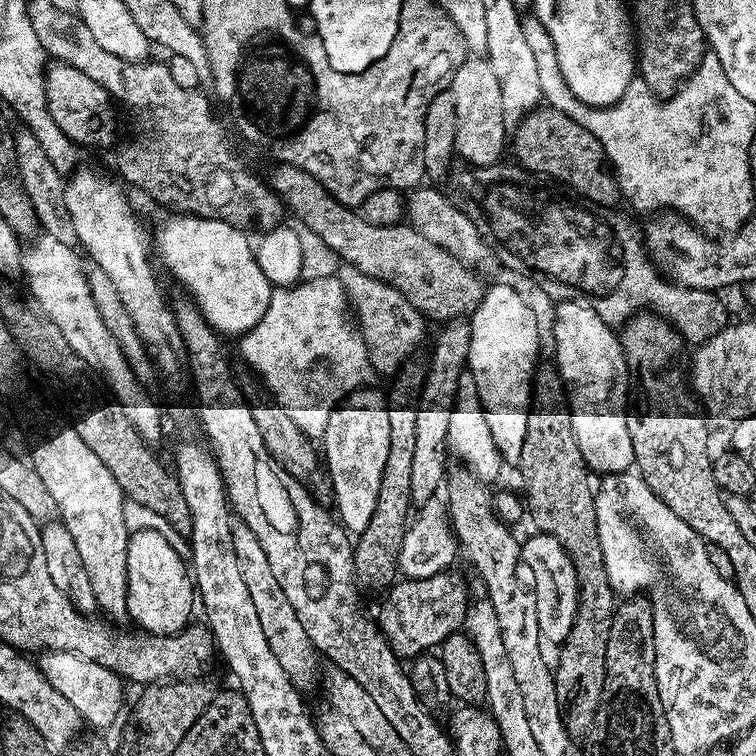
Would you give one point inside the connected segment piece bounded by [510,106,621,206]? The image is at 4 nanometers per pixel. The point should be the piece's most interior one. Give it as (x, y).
(547, 141)

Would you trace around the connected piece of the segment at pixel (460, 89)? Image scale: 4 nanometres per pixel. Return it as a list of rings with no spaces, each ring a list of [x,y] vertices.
[[[480,54],[469,55],[468,59],[458,66],[458,70],[452,75],[450,90],[454,94],[454,106],[458,110],[458,134],[456,135],[456,156],[464,159],[465,165],[473,168],[490,166],[501,163],[500,156],[506,152],[506,129],[504,115],[502,114],[502,86],[498,86],[498,74],[494,74],[494,66],[490,66],[487,58]]]

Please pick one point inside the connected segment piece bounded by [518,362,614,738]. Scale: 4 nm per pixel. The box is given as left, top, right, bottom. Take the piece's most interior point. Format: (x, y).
(561, 497)

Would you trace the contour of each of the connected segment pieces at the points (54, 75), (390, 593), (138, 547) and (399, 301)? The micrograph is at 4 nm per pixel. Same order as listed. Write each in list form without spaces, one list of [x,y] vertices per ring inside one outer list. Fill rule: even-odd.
[[[52,62],[44,73],[44,89],[50,116],[63,132],[77,145],[108,144],[112,140],[112,131],[116,128],[116,120],[112,117],[113,101],[108,92],[94,82],[87,74],[82,74],[69,64]]]
[[[445,570],[421,580],[404,578],[388,588],[378,615],[378,627],[397,658],[415,658],[427,653],[440,646],[448,636],[461,631],[470,599],[463,578],[454,573]]]
[[[141,528],[133,531],[128,537],[126,550],[126,578],[128,579],[128,614],[131,623],[136,623],[137,629],[154,636],[175,636],[177,632],[189,627],[188,615],[194,608],[194,580],[190,575],[189,565],[176,553],[173,541],[162,535],[158,530]]]
[[[341,263],[339,267],[338,279],[344,287],[358,331],[364,338],[373,373],[380,375],[381,372],[384,376],[398,373],[409,362],[413,355],[411,352],[419,346],[420,339],[424,336],[425,317],[420,315],[417,308],[410,306],[410,302],[406,302],[404,295],[388,284],[370,278],[370,274],[362,274],[362,270],[349,264]]]

